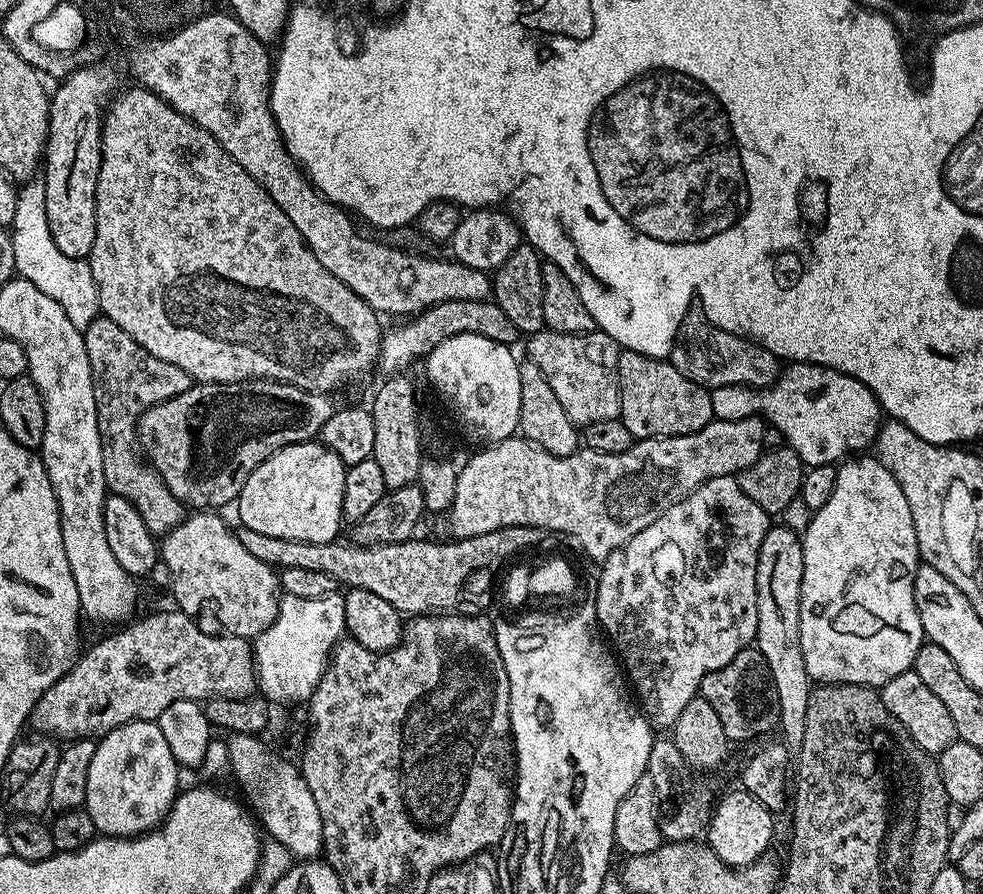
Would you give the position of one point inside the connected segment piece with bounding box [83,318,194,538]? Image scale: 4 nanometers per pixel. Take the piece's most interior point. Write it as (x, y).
(128, 380)

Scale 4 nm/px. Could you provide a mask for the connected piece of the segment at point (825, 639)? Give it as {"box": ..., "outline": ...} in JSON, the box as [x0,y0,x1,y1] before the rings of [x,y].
{"box":[800,454,925,686],"outline":[[[860,454],[855,458],[848,458],[836,469],[836,485],[834,494],[830,494],[830,502],[826,506],[815,509],[811,513],[812,521],[808,529],[803,529],[804,541],[804,569],[802,570],[802,594],[800,595],[800,645],[802,658],[806,662],[809,681],[825,684],[867,684],[882,686],[890,682],[898,674],[909,671],[916,663],[916,655],[920,645],[925,643],[924,627],[918,618],[918,610],[914,602],[914,582],[916,569],[921,563],[918,538],[914,534],[914,518],[910,514],[910,502],[906,502],[906,494],[902,494],[902,486],[886,470],[886,466],[875,455]]]}

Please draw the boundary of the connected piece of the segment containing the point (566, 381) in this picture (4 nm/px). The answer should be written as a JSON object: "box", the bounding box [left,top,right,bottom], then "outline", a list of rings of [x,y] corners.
{"box":[527,330,621,426],"outline":[[[541,330],[527,337],[527,355],[550,382],[550,390],[562,402],[566,418],[577,426],[617,419],[620,415],[620,354],[621,347],[605,332],[593,330],[566,334]]]}

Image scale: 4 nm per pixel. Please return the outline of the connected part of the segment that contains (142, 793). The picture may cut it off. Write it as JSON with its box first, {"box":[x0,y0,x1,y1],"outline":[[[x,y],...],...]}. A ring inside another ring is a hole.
{"box":[84,720,181,838],"outline":[[[131,720],[129,724],[118,726],[114,730],[99,737],[96,749],[94,750],[94,762],[90,762],[90,774],[86,778],[86,798],[84,799],[84,808],[90,814],[90,818],[94,818],[94,826],[97,833],[104,838],[137,838],[143,836],[157,828],[167,820],[169,813],[172,811],[173,805],[176,803],[178,789],[181,787],[180,775],[181,769],[176,763],[174,754],[170,754],[170,745],[166,742],[166,737],[162,735],[159,723],[151,720]]]}

